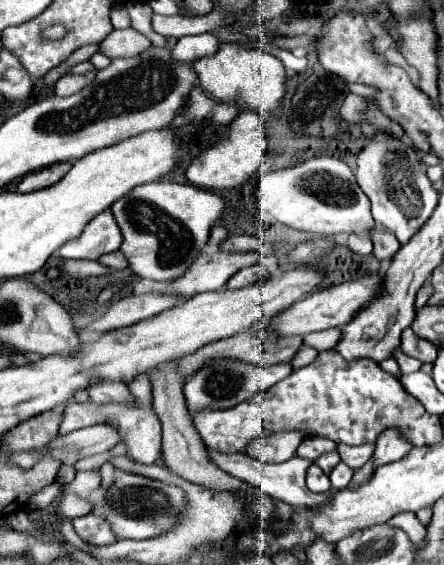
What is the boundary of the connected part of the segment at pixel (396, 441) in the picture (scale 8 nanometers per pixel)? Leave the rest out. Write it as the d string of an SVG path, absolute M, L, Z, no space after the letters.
M391 427L387 431L383 431L375 443L375 453L373 457L355 473L351 485L355 483L365 483L375 467L381 467L381 465L387 465L387 463L393 463L393 461L399 461L403 459L409 451L413 449L411 443L407 443L407 439L403 439L403 433L397 429L397 427Z

